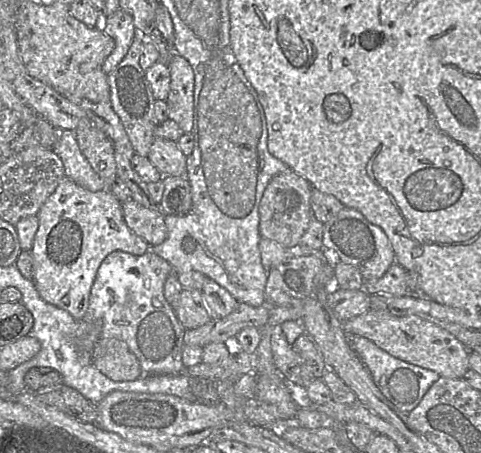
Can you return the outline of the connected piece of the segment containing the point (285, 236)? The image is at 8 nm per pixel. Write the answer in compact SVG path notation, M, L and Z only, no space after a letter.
M292 170L274 176L267 185L259 204L261 238L274 240L287 248L299 244L311 221L311 184Z

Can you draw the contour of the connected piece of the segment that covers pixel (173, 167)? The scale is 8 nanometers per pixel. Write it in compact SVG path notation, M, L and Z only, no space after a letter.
M155 137L147 158L163 175L186 176L187 156L174 141Z

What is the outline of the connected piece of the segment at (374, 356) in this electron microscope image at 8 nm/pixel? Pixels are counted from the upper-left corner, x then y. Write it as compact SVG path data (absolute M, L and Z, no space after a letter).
M348 336L348 343L368 369L375 385L384 398L384 402L400 415L407 415L412 411L420 403L429 388L440 378L434 371L393 357L364 337Z

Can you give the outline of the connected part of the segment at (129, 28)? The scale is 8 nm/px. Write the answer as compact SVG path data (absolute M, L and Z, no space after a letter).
M121 9L104 17L99 29L110 36L115 43L114 50L102 64L102 70L108 74L127 54L137 30L132 15Z

